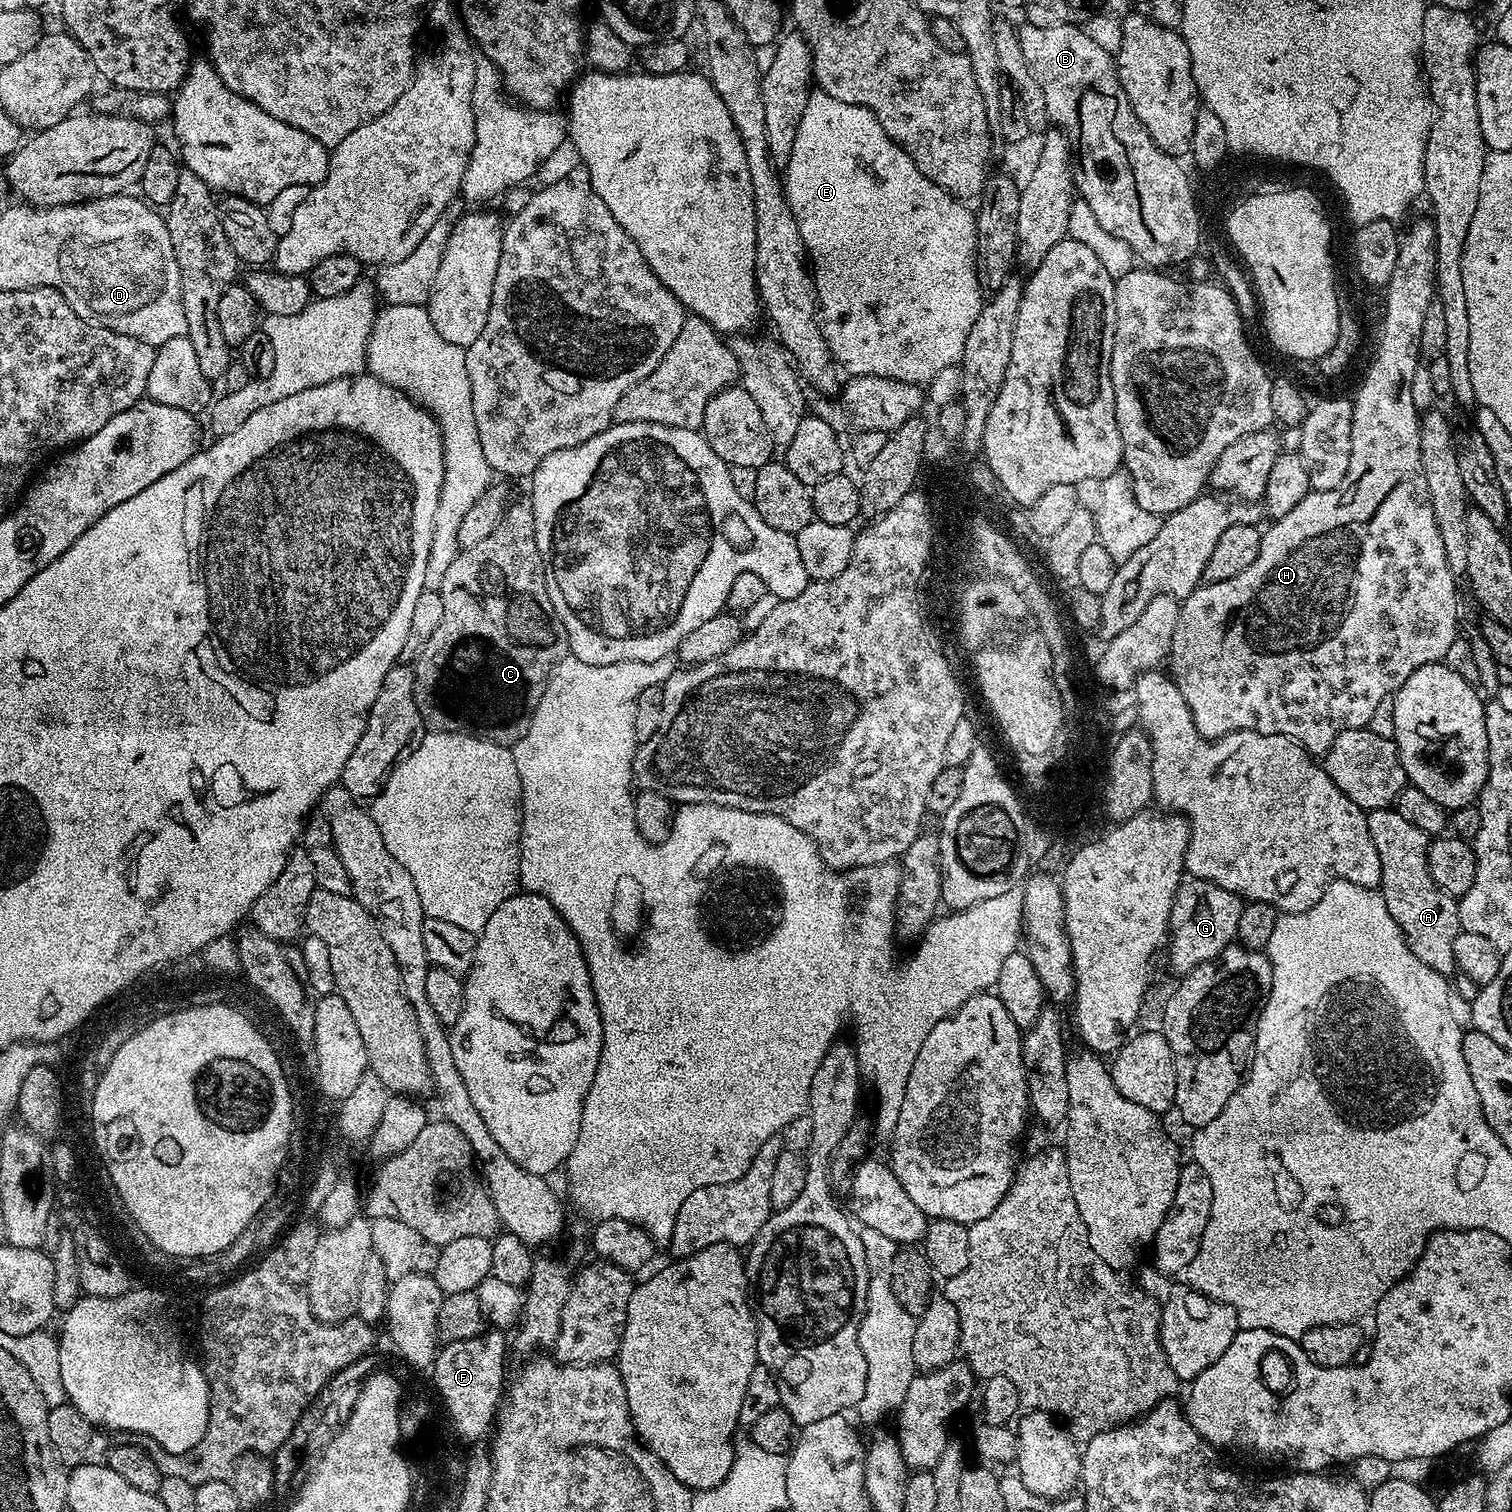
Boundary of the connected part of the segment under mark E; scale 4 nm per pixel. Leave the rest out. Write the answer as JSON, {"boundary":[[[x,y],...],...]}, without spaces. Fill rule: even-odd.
{"boundary":[[[821,90],[813,91],[809,95],[806,110],[802,110],[794,134],[794,148],[790,150],[790,158],[783,169],[782,179],[788,205],[798,222],[804,251],[810,261],[812,278],[816,281],[818,316],[822,321],[824,337],[837,365],[853,376],[878,375],[921,386],[927,385],[928,381],[934,378],[934,374],[938,374],[938,370],[946,370],[946,366],[951,364],[959,365],[964,359],[964,347],[966,338],[970,335],[970,326],[974,326],[974,318],[978,318],[980,308],[986,302],[982,295],[980,279],[976,277],[975,211],[971,207],[968,209],[964,205],[967,203],[961,197],[950,195],[948,189],[940,187],[924,175],[911,155],[888,135],[878,118],[868,108],[850,102],[840,102],[838,98],[832,98]]]}

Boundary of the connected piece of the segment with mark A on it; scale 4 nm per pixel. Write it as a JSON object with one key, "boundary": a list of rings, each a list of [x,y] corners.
{"boundary":[[[1395,807],[1373,808],[1367,813],[1368,829],[1374,838],[1374,850],[1378,850],[1378,858],[1382,862],[1379,891],[1382,893],[1390,914],[1399,922],[1404,935],[1415,956],[1420,959],[1430,970],[1434,970],[1445,978],[1451,977],[1457,971],[1456,951],[1454,942],[1456,935],[1461,932],[1460,905],[1457,897],[1444,892],[1434,882],[1428,869],[1428,846],[1430,836],[1418,829],[1413,823],[1402,818]]]}

